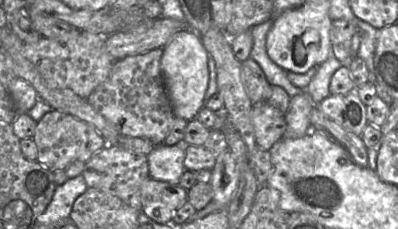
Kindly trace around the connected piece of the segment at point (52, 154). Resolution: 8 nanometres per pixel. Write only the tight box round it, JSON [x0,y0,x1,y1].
[32,110,108,172]

